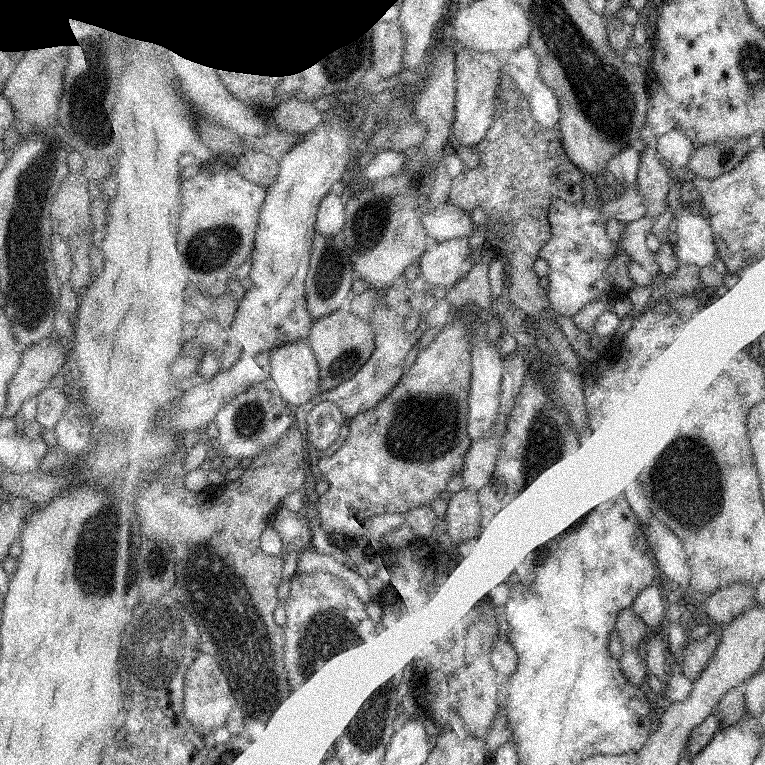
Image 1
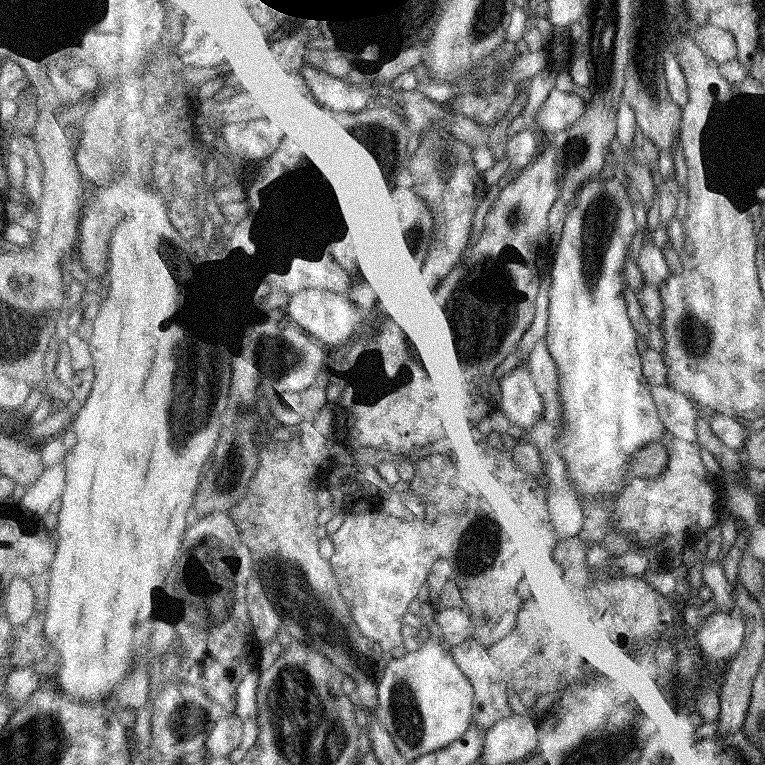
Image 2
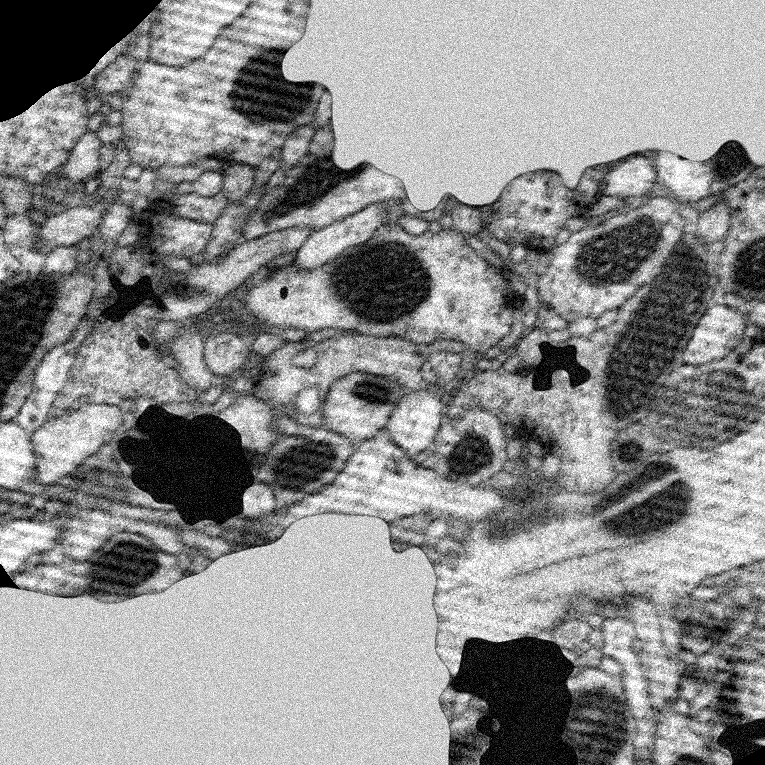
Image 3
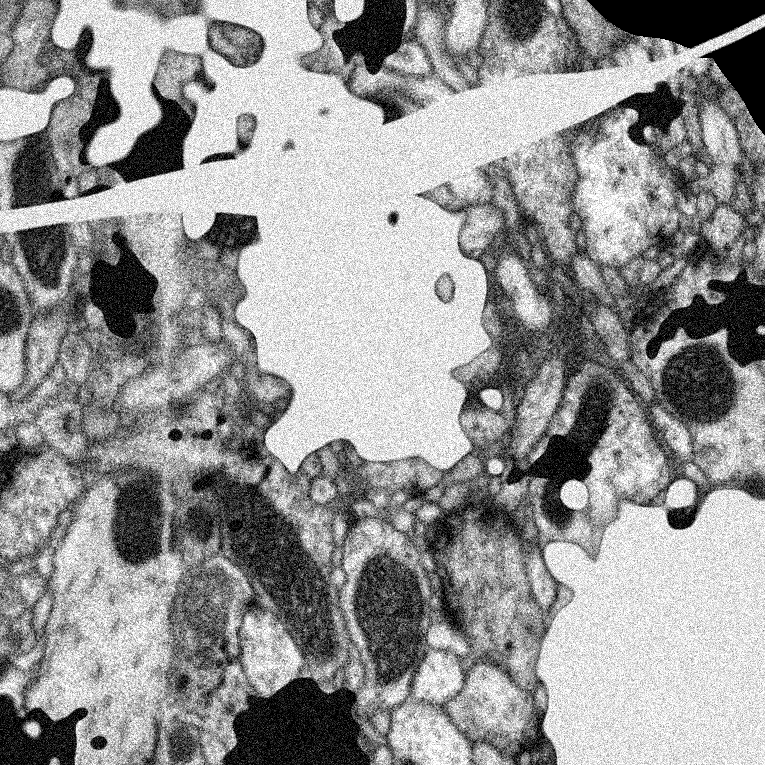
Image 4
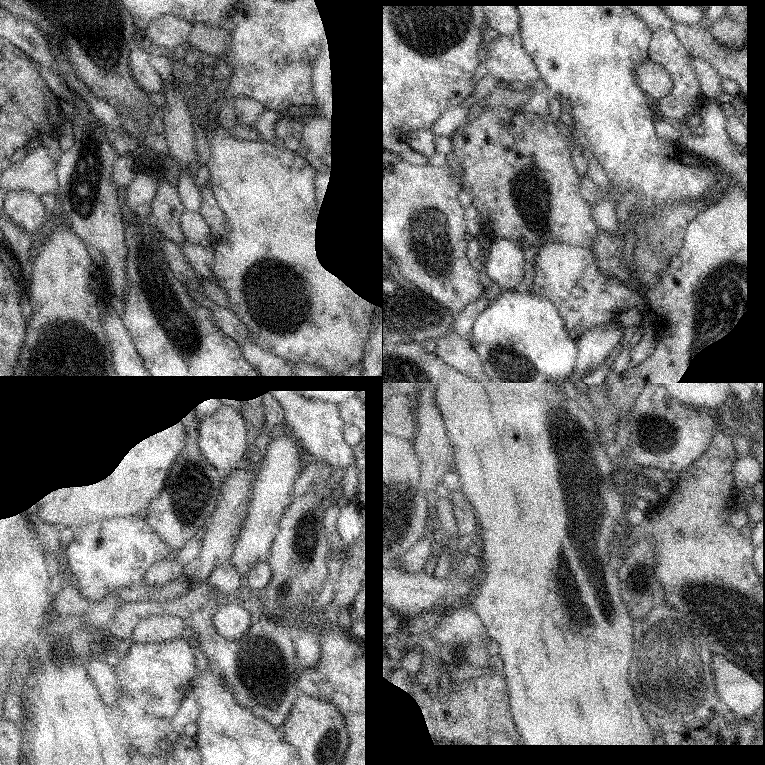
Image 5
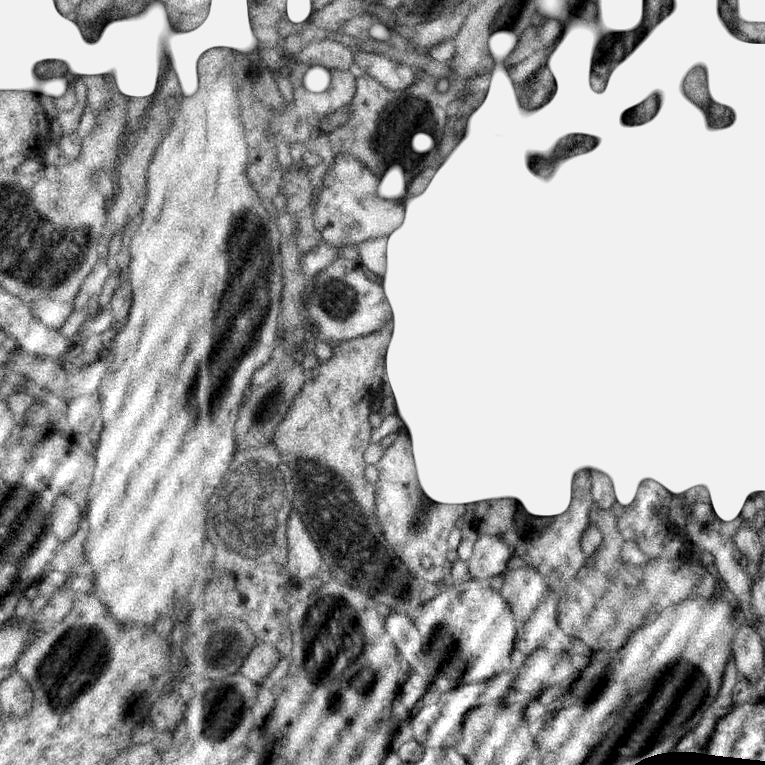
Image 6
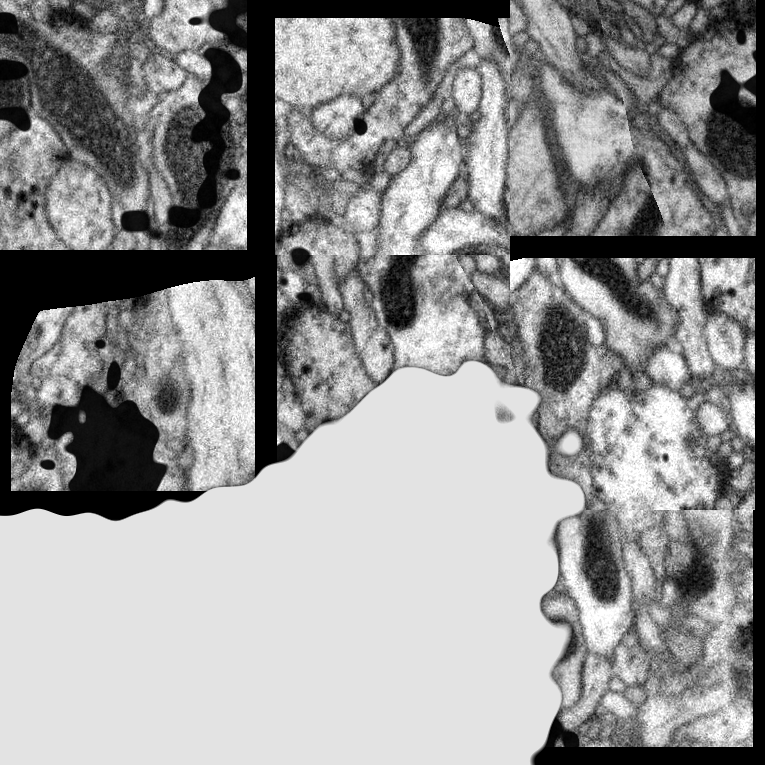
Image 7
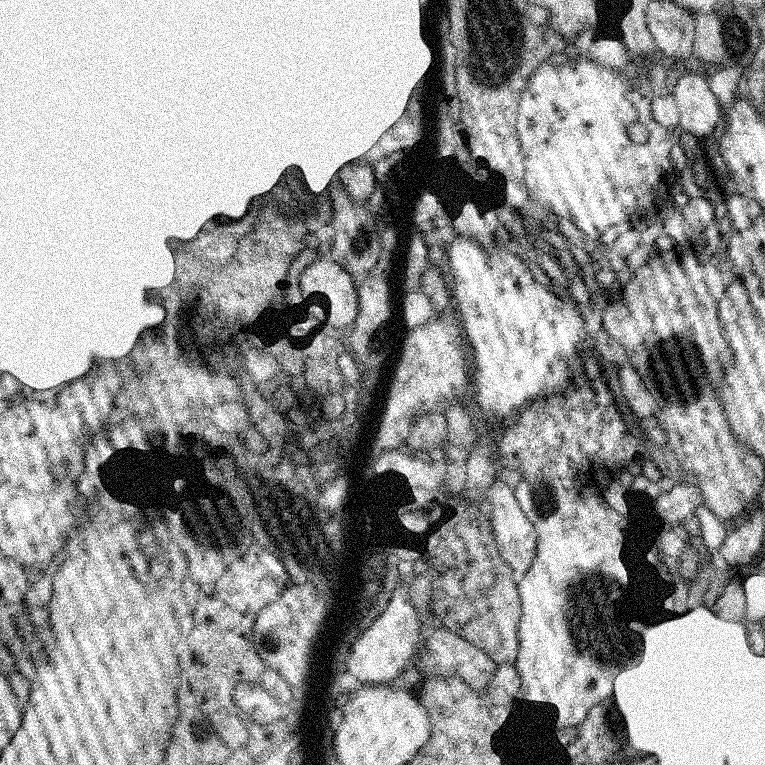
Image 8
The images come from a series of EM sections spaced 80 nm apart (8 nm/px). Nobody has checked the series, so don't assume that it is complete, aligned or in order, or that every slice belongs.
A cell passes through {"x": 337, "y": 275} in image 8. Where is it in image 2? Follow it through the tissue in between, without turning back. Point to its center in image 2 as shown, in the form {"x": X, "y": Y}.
{"x": 331, "y": 317}

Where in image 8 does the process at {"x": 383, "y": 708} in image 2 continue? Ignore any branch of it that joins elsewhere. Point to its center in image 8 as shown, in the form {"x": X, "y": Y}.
{"x": 387, "y": 726}

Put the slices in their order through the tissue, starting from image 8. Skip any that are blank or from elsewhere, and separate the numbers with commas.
8, 7, 4, 1, 3, 5, 6, 2

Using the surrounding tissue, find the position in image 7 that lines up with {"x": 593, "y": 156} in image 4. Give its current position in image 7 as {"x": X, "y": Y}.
{"x": 625, "y": 439}

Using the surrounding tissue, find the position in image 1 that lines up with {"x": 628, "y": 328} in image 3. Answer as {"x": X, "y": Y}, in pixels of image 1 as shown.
{"x": 259, "y": 620}

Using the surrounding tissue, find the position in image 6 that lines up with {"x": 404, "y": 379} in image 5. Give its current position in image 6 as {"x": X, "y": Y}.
{"x": 342, "y": 628}

